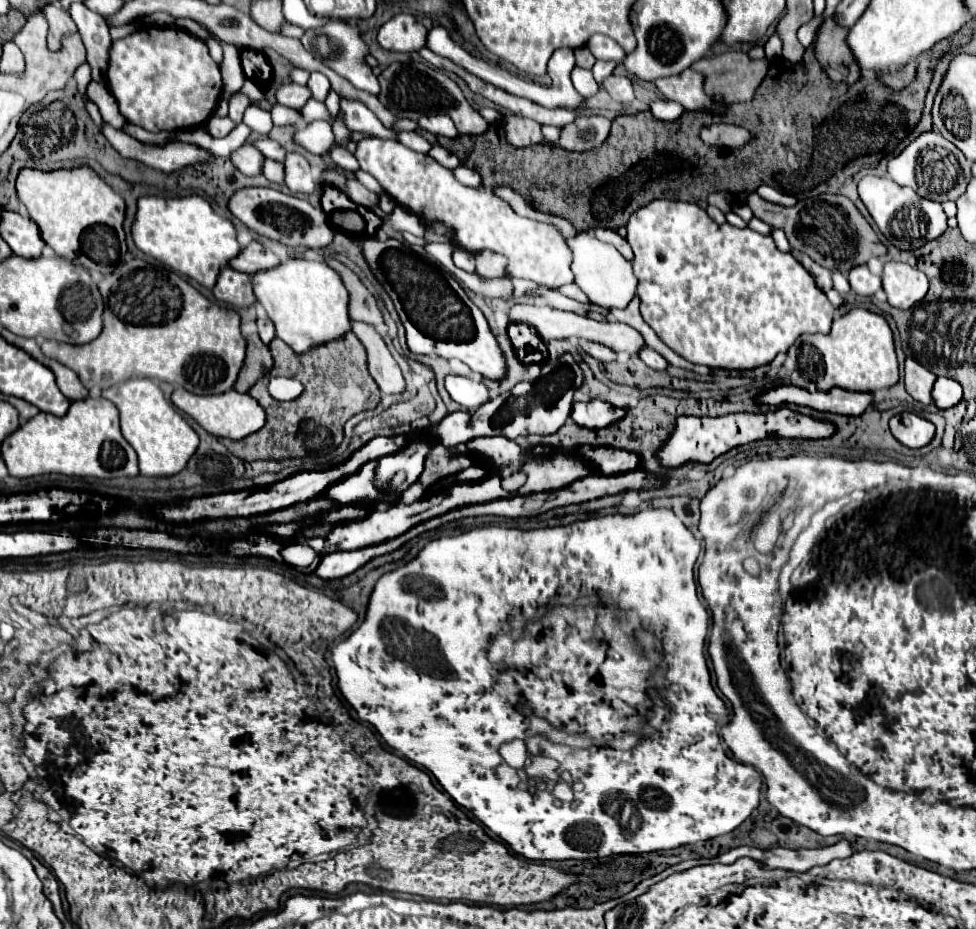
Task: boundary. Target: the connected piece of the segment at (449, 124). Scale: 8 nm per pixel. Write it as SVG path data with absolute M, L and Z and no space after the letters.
M448 114L422 116L422 118L418 120L418 126L420 126L422 130L428 130L428 132L436 134L436 136L448 136L448 138L458 136L458 130L456 130L456 126L454 126L454 122L452 122L452 118L450 118Z

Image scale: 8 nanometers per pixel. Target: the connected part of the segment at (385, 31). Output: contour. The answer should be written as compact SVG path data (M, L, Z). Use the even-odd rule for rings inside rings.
M398 14L386 22L378 32L378 42L382 48L395 52L415 52L426 47L426 28L414 20L410 14ZM394 36L402 38L398 44Z

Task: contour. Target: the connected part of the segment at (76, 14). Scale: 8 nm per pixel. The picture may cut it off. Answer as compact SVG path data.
M72 4L68 8L68 14L78 26L78 32L86 48L86 61L92 68L92 80L101 82L106 74L108 66L109 50L112 46L109 28L104 18L92 10L88 10L84 4Z

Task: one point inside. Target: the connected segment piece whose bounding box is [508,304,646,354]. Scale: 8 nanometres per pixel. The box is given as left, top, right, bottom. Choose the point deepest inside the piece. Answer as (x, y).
(550, 323)

